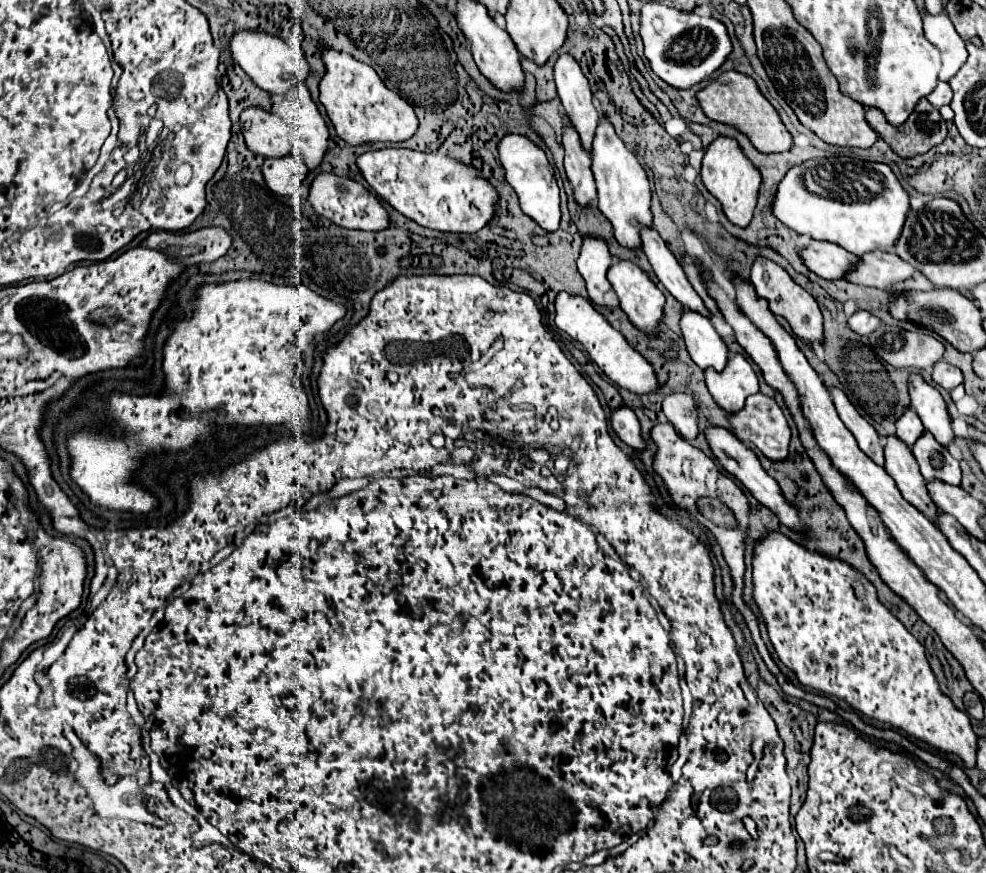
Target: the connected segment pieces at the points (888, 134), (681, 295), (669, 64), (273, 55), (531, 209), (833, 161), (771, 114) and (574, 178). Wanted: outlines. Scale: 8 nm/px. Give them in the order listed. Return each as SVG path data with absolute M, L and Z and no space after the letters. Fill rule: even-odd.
M925 98L919 102L911 118L895 128L891 126L879 110L865 110L869 126L891 146L891 150L901 158L913 158L917 154L929 152L933 146L941 144L947 136L947 124Z
M653 228L643 230L643 252L647 254L659 282L673 294L673 298L691 312L697 312L701 316L711 318L713 314L705 308L703 300L697 296L693 286L687 282L687 276L681 268L681 264L675 260L675 256L669 252L667 244L661 240L661 236Z
M647 2L639 12L639 24L645 58L651 70L673 88L691 88L709 78L731 52L727 28L711 16L705 18L695 12L679 12L661 2Z
M255 32L235 34L235 38L231 40L231 54L233 54L233 60L255 82L255 86L265 90L273 98L279 94L291 92L297 84L303 84L309 76L309 64L305 60L305 56L303 54L297 56L289 44L285 44L279 38L271 38L269 34L255 34Z
M507 136L499 142L499 160L505 168L505 178L509 186L517 192L521 210L533 218L545 232L555 232L561 222L559 212L559 188L553 176L553 166L547 162L541 148L537 148L529 138L523 136Z
M847 156L815 158L787 170L777 184L777 192L771 204L771 212L779 222L797 234L811 236L813 240L833 242L847 252L859 256L867 250L895 248L895 238L909 212L909 194L903 190L895 174L887 164L865 162ZM815 170L821 178L821 194L811 194L803 184L803 172Z
M723 72L717 80L711 80L705 88L697 92L697 100L709 120L737 128L741 134L745 134L751 140L751 144L759 152L773 154L773 152L785 152L791 148L791 142L793 142L791 134L781 124L773 106L759 92L753 78L739 72Z
M563 116L563 148L565 148L565 172L575 192L575 202L583 208L589 208L597 200L597 188L591 172L591 154L583 150L579 136L571 130L571 124Z

